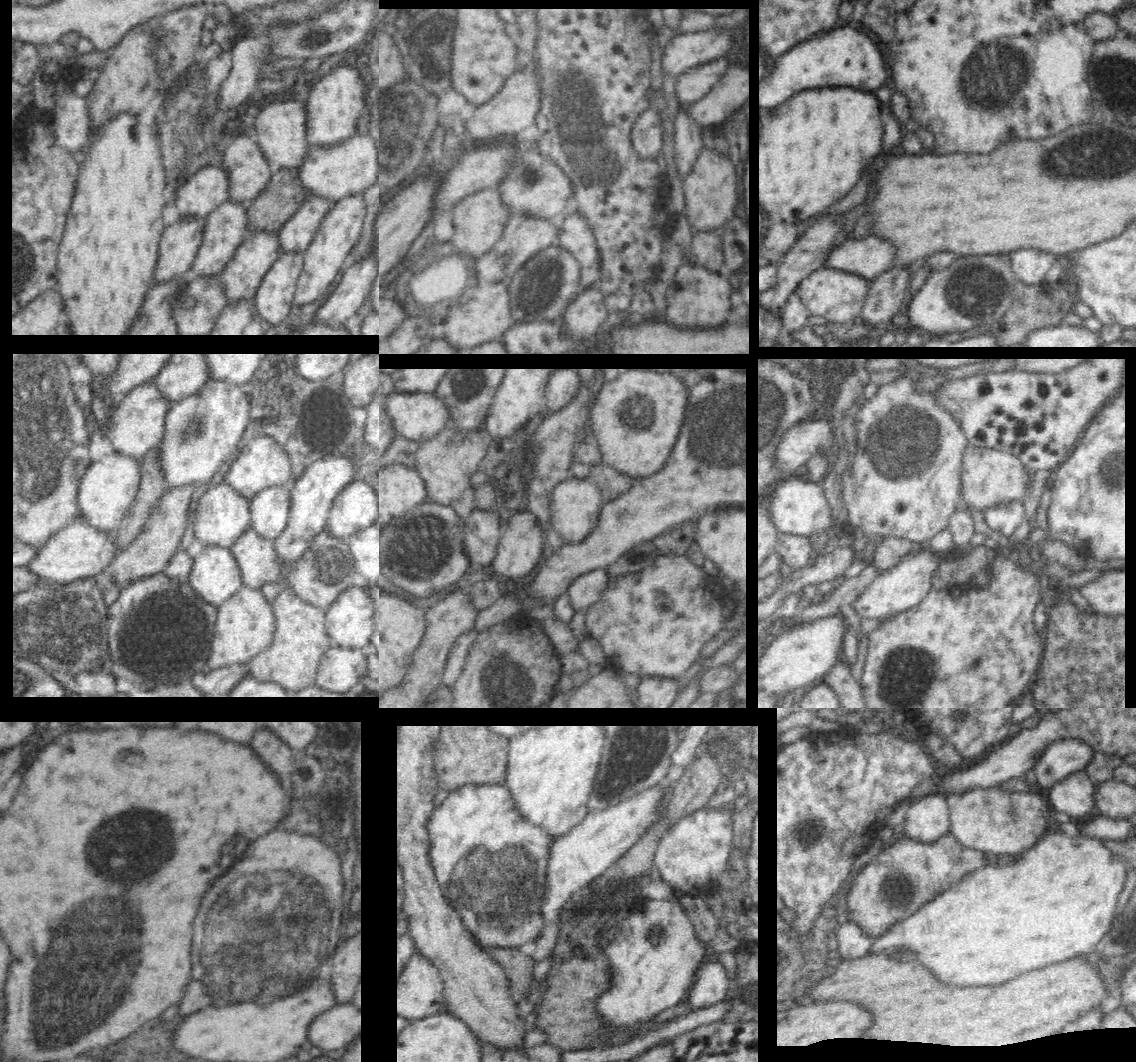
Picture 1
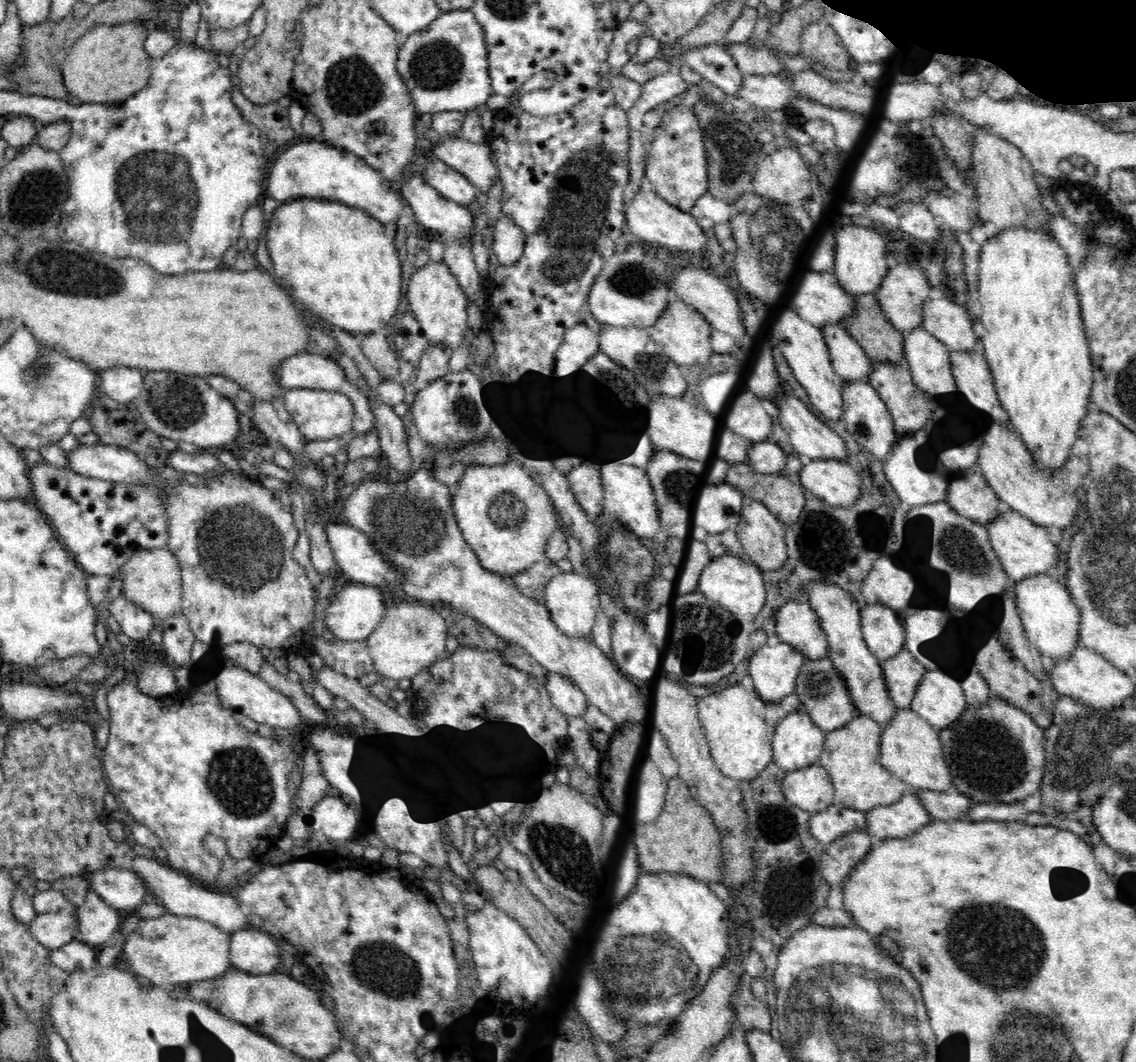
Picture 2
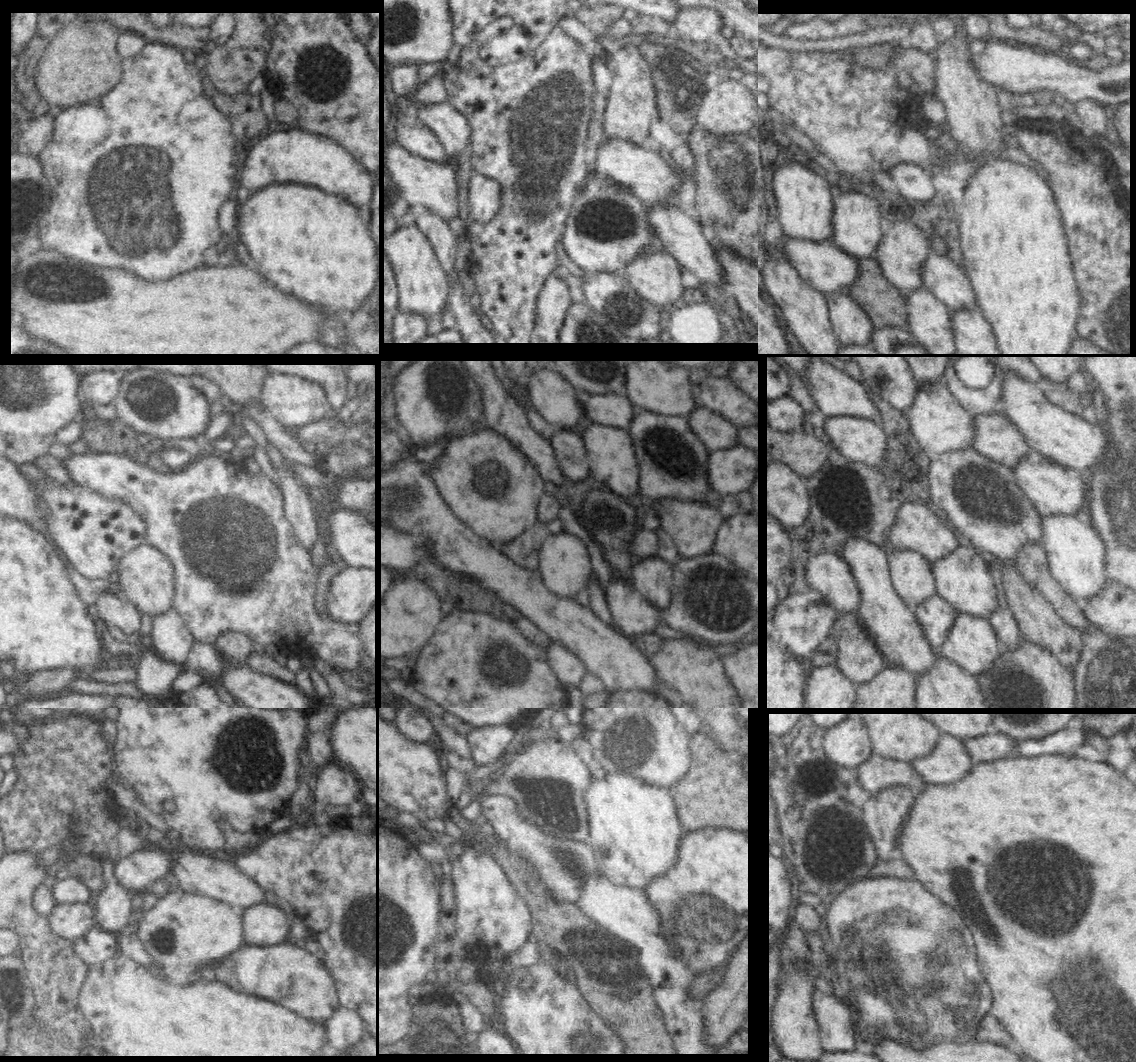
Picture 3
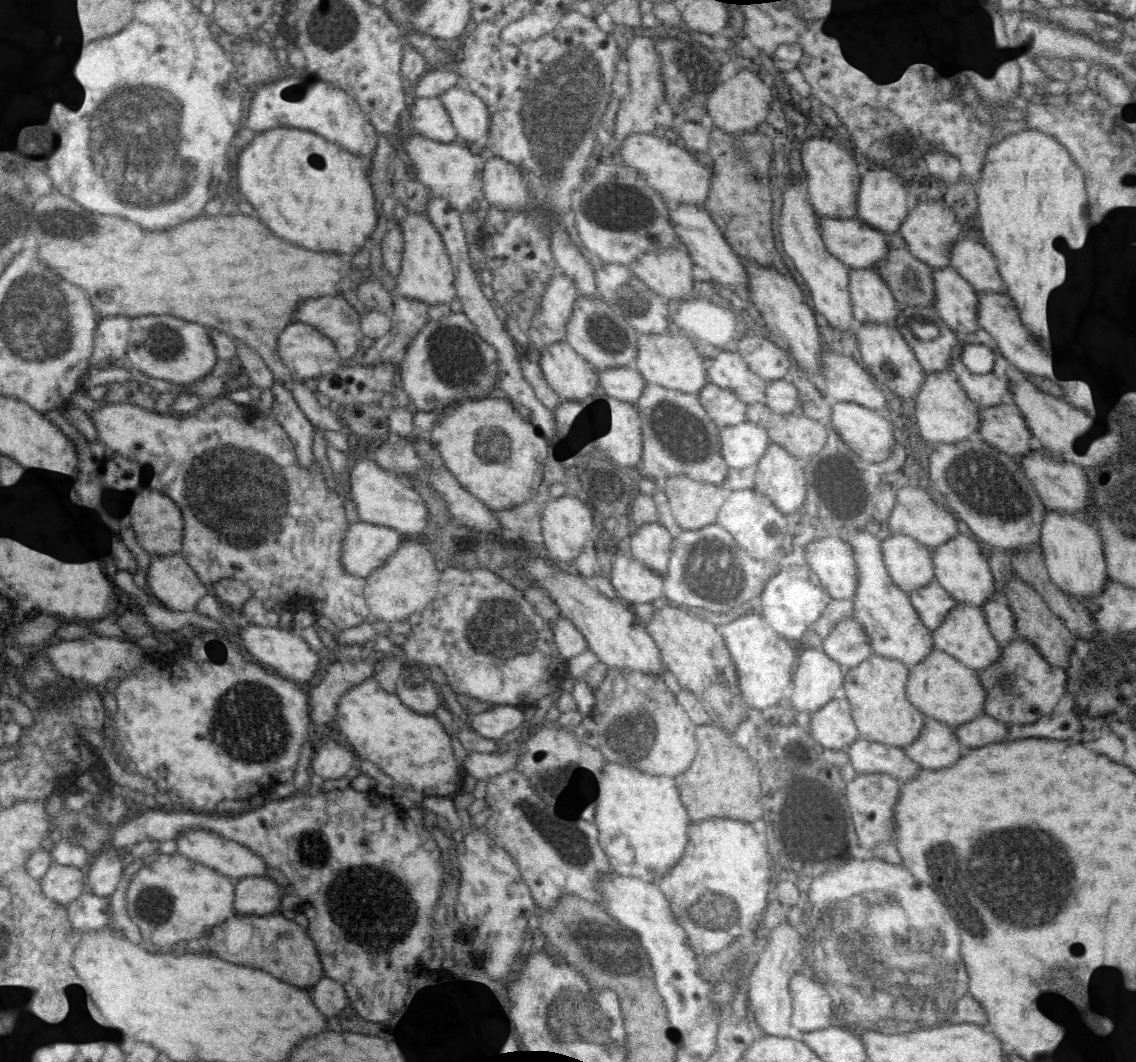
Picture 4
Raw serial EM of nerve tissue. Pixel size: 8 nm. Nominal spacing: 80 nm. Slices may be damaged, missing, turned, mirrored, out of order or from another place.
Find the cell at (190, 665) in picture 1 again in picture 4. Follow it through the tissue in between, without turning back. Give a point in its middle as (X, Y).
(1020, 689)

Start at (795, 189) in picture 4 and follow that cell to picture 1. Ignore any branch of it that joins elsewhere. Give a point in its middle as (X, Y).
(340, 232)

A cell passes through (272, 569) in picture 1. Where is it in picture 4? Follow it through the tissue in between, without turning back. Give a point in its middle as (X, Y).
(931, 603)

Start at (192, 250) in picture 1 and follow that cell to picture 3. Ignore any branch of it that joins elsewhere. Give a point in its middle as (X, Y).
(972, 338)

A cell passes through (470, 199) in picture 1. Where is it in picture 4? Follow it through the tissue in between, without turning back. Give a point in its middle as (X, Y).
(668, 273)

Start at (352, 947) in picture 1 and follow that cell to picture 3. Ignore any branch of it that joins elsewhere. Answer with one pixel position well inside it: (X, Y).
(835, 1019)

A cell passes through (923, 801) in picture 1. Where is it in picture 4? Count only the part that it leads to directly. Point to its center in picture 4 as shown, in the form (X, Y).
(252, 896)

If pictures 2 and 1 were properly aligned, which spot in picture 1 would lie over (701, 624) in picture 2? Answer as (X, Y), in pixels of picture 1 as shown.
(421, 535)

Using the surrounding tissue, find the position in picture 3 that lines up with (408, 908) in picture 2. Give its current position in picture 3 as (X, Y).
(395, 861)

